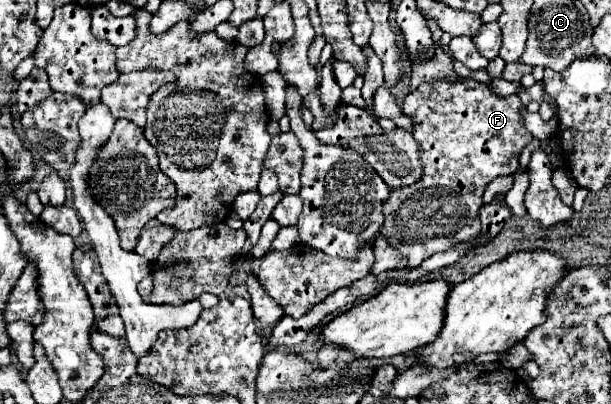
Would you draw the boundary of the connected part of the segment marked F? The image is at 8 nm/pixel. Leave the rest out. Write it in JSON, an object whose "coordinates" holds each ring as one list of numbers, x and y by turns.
{"coordinates":[[472,78,420,84,406,96,402,112,412,118,412,136,422,152,422,180,406,188,392,190,390,198,384,204,384,224,380,228,380,234,384,234,388,244,408,260,408,268,418,268,426,258,436,252,444,252,456,242,478,240,478,208,482,206,484,186,500,174,514,174,522,148,532,140,532,134,524,128,518,114,520,108,522,104,516,94,498,98,486,84,480,84]]}

